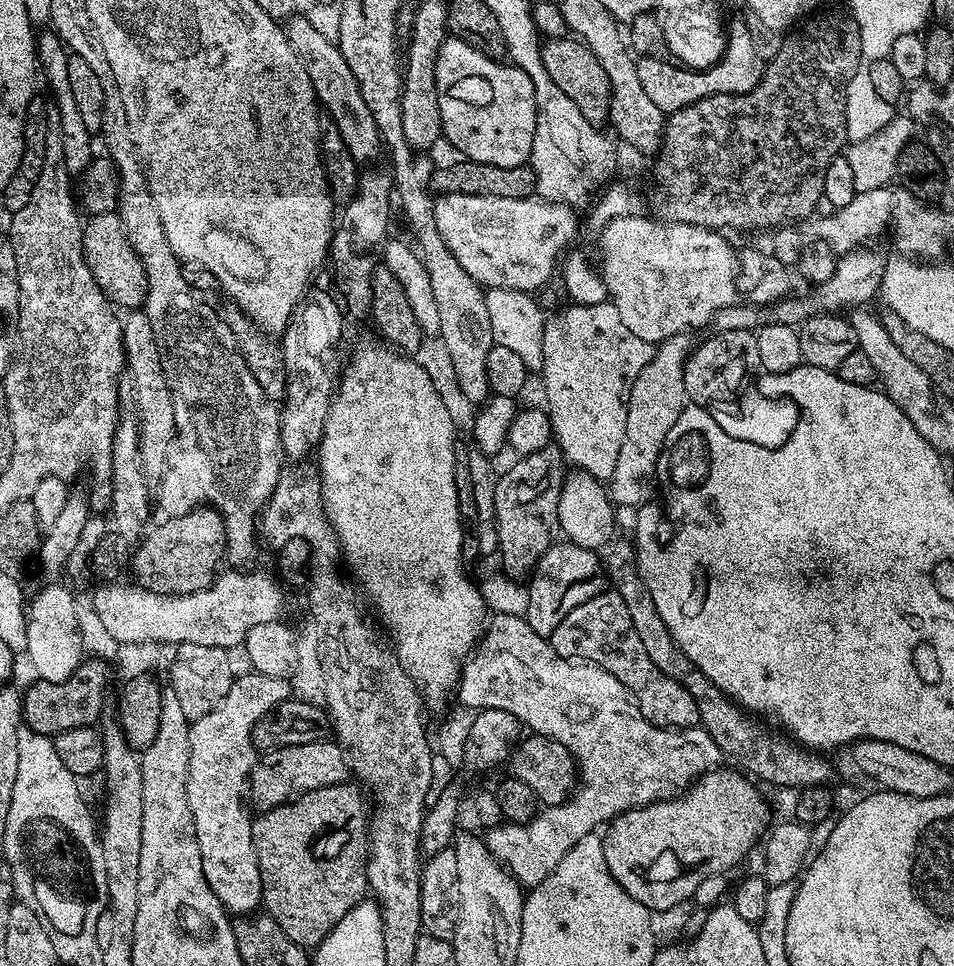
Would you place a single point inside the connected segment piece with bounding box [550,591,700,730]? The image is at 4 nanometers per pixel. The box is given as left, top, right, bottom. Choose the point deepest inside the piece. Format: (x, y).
(600, 632)

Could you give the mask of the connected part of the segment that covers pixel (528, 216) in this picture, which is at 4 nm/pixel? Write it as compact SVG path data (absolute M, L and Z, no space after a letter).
M450 193L448 195L437 195L434 200L434 216L437 218L438 231L442 234L446 246L453 252L454 258L462 264L462 269L470 278L474 279L481 286L491 288L512 288L515 291L527 292L529 294L535 293L537 290L544 287L549 280L553 279L552 272L561 263L560 255L567 250L572 244L572 239L576 236L576 216L571 207L567 204L556 204L552 200L542 200L539 198L498 198L498 197L478 197L474 194L464 193Z

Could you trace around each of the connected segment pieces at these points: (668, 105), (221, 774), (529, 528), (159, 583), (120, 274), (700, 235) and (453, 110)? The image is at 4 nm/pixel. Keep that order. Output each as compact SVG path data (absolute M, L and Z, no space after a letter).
M743 19L736 20L727 29L727 48L724 55L712 68L704 71L692 71L668 58L659 56L642 56L636 60L638 82L642 82L642 90L646 90L646 98L654 102L660 111L671 114L682 110L687 104L693 104L703 96L714 94L742 94L754 90L764 73L765 60L758 54L754 42L750 38L750 30Z
M237 675L230 690L202 718L190 724L190 770L186 778L186 798L194 814L198 834L198 854L202 854L202 874L210 890L229 913L252 914L262 904L260 867L252 841L253 817L248 816L246 793L258 750L252 745L252 731L258 718L289 699L287 679L279 676Z
M556 446L540 448L537 453L520 456L513 468L499 473L494 494L494 510L496 511L496 529L498 530L498 551L502 556L505 574L512 580L524 582L531 577L538 563L554 543L552 531L559 529L558 504L566 477L566 459L564 453Z
M201 506L193 512L161 521L153 532L151 529L135 545L136 553L132 556L135 583L148 592L160 592L163 596L181 596L206 590L216 579L221 567L220 559L225 559L228 546L226 526L220 513L215 508Z
M115 211L103 212L97 216L89 215L83 229L84 261L102 294L108 299L109 304L117 309L139 309L148 293L146 270L142 266L140 255L134 251L126 238L124 224L120 221L119 215Z
M629 214L614 218L599 229L600 266L607 299L618 308L618 315L636 334L652 345L687 333L688 328L711 325L716 315L738 300L738 252L723 240L719 231L693 224L665 222L659 218Z
M449 35L438 50L436 89L442 110L443 139L457 148L461 157L493 166L516 167L529 163L536 129L534 82L521 68L474 50Z

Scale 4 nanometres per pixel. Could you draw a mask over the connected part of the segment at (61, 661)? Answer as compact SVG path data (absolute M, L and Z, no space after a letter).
M48 582L48 585L37 594L26 608L25 642L27 644L26 659L32 663L32 668L37 677L49 680L52 683L62 683L70 678L75 668L81 664L85 655L84 644L80 641L80 620L76 617L76 600L72 597L73 589L68 586L56 584L60 582Z

